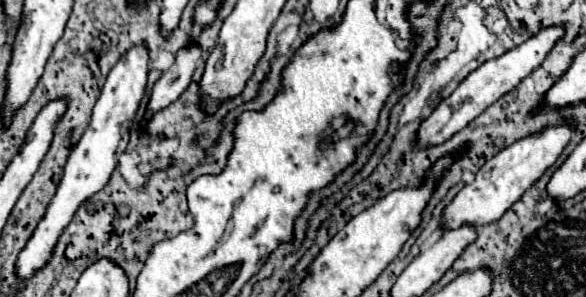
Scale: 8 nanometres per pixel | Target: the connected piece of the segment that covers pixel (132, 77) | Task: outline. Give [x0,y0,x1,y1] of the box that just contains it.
[16,42,150,278]

